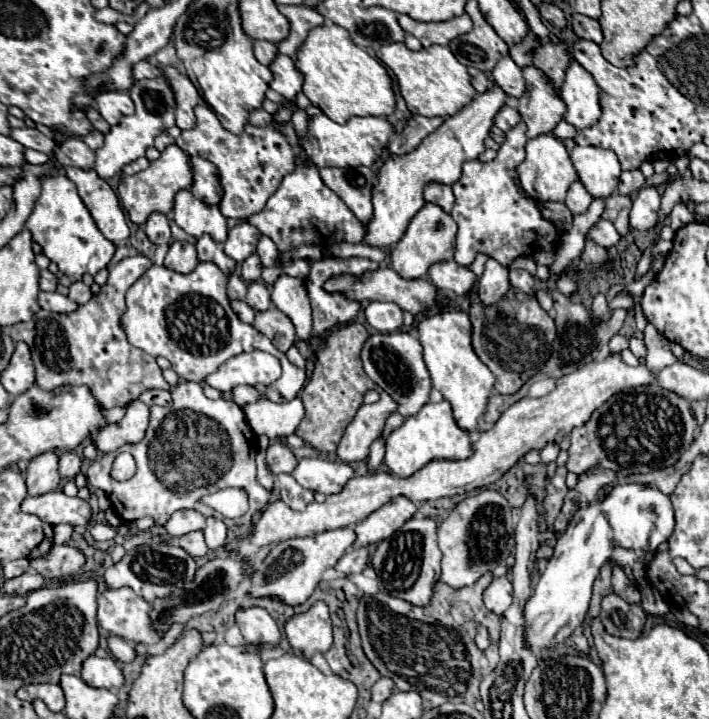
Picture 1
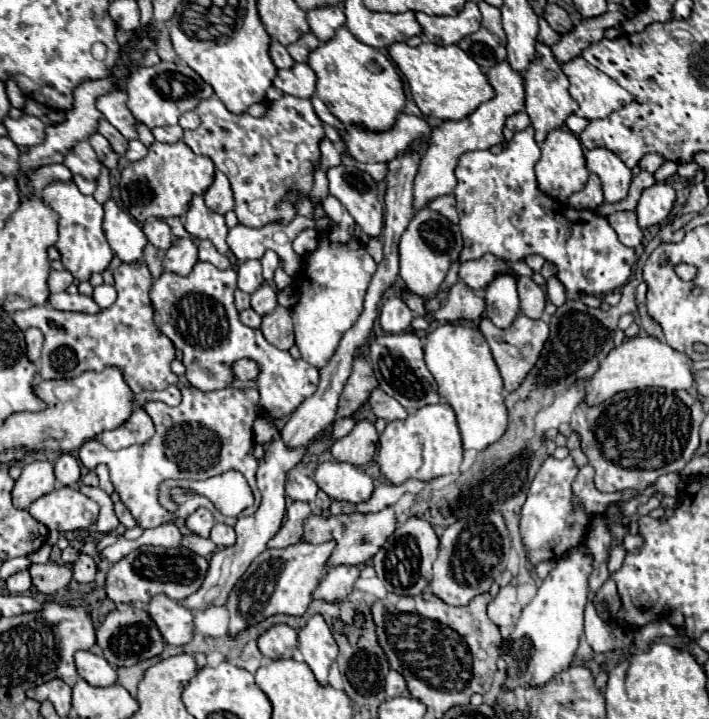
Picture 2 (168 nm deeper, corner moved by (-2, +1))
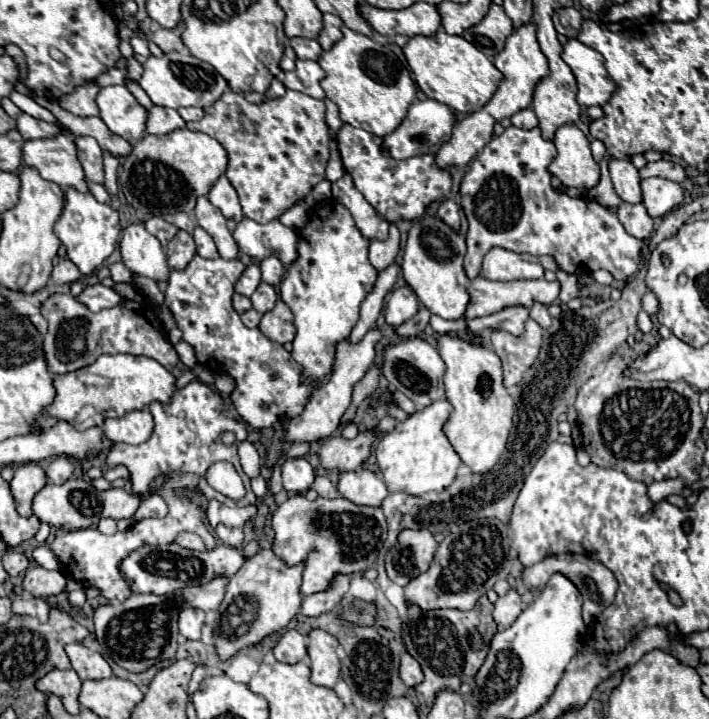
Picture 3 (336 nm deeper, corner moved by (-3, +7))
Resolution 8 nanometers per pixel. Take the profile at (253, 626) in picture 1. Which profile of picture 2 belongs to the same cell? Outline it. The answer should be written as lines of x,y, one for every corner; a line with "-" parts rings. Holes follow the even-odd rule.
276,625
258,639
258,647
268,659
292,659
298,649
298,633
288,625

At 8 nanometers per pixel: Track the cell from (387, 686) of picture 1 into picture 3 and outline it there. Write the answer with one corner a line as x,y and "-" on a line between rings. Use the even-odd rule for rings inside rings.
405,653
405,655
401,657
399,677
401,677
401,681
403,681
407,687
415,687
415,685
421,683
421,679
423,679
423,671
421,671
419,663
417,663
409,653

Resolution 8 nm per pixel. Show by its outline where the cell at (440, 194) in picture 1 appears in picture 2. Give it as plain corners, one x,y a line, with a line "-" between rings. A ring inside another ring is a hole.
442,195
442,197
436,197
432,203
430,203
430,209
440,213
442,217
446,217
448,221
452,223
458,223
458,213
456,213
456,201
452,195

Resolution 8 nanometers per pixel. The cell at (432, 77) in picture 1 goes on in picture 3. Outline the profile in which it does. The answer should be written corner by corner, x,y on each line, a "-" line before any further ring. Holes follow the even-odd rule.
439,29
433,37
411,37
403,47
403,53
419,89
429,99
445,103
457,113
479,111
493,97
503,79
499,69
477,47
459,35
447,35
443,29

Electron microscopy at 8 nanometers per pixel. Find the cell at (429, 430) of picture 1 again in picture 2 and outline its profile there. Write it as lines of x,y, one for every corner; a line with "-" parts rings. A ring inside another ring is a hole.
448,403
420,407
404,421
390,421
380,435
378,465
380,473
392,483
402,485
406,479
434,481
444,475
456,475
462,463
462,439
456,425
456,415

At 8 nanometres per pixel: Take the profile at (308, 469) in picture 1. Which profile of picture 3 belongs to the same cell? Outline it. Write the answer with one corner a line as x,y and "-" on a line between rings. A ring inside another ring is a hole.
359,467
355,471
343,471
337,481
337,491
357,505
371,507
379,507
389,493
383,479
379,479
373,471
365,467

